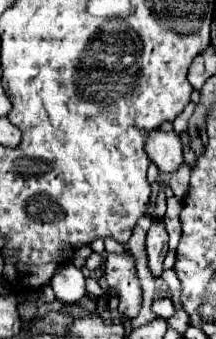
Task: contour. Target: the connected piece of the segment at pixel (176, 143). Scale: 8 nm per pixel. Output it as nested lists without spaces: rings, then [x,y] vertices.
[[[155,129],[147,135],[145,149],[149,159],[163,173],[173,173],[183,165],[183,143],[177,133],[163,133]]]

